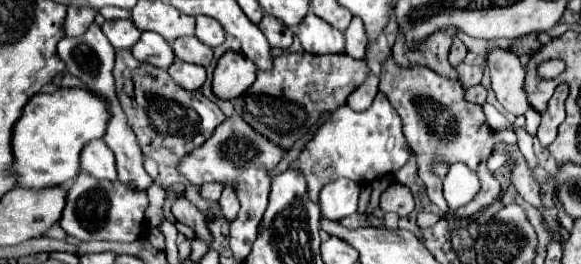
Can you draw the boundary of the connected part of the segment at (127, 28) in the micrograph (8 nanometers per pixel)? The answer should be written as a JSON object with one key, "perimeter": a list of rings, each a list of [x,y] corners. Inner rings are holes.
{"perimeter":[[[131,19],[105,21],[101,29],[115,49],[131,49],[141,37],[141,31],[135,27]]]}

